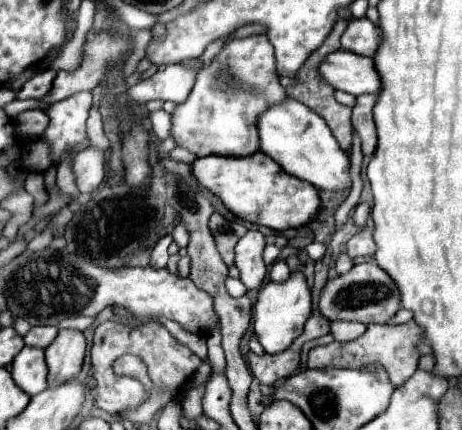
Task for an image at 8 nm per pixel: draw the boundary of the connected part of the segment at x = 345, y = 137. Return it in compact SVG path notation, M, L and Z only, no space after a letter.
M340 18L340 20L336 22L334 30L330 32L330 36L326 38L326 42L320 46L320 50L316 50L316 52L308 58L308 62L300 68L300 72L296 74L296 78L300 80L300 84L286 88L290 98L294 98L294 100L298 100L298 102L306 104L310 110L314 110L316 114L320 114L320 116L326 120L326 124L330 126L330 130L332 130L334 138L338 140L338 144L340 144L342 148L350 148L350 144L352 144L350 108L348 108L348 106L342 106L342 104L338 104L338 102L336 102L336 98L334 98L334 88L332 88L332 86L328 86L328 84L324 82L324 78L320 78L320 70L318 70L318 66L320 66L320 62L322 62L328 54L332 54L332 52L336 52L336 50L340 50L340 48L342 48L342 46L340 46L340 36L342 36L342 32L346 30L346 26L348 26L348 22Z

